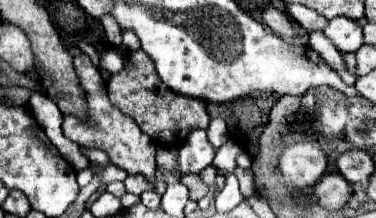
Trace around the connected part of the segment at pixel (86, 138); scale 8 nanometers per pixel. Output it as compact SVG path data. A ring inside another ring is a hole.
M79 55L73 59L73 65L75 65L75 71L77 71L77 77L81 81L81 87L85 89L87 93L87 103L89 103L89 125L79 121L77 117L71 117L67 115L63 119L63 133L75 141L77 145L81 147L89 147L89 149L101 149L109 155L111 163L125 169L129 175L135 175L135 173L141 173L145 175L147 179L151 179L155 183L155 191L157 193L165 193L165 183L157 181L155 179L155 169L157 169L157 163L155 163L155 143L145 135L141 133L139 125L131 119L131 117L123 117L123 113L119 109L115 109L115 105L109 101L107 97L107 89L105 89L105 81L101 79L101 73L99 69L91 63L91 59L87 55Z

